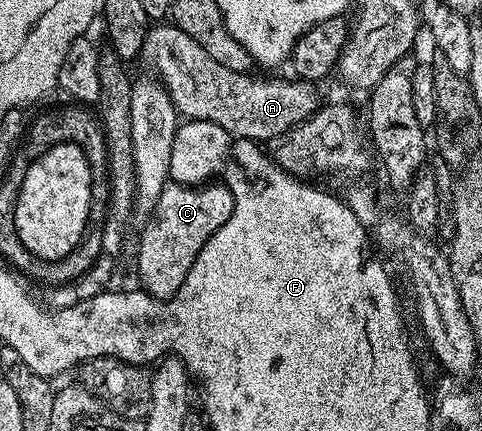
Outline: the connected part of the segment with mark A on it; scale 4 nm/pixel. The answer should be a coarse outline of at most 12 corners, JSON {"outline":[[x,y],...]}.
{"outline":[[150,27],[140,57],[178,115],[271,142],[321,104],[314,83],[265,81]]}

